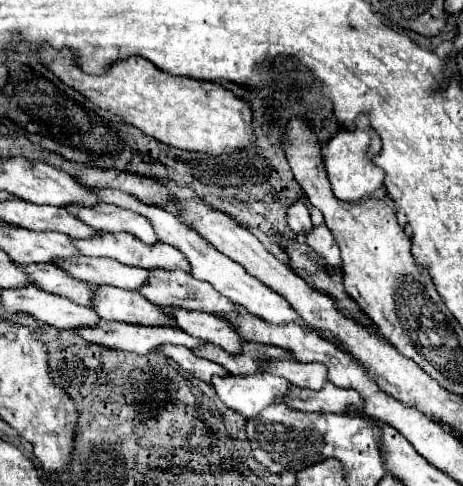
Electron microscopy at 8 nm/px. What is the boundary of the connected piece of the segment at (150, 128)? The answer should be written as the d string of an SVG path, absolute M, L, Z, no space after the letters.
M47 44L37 48L37 58L45 64L63 84L81 92L95 106L121 116L127 124L143 130L147 136L181 150L223 154L253 144L251 108L245 100L237 98L231 90L215 82L173 76L159 70L153 62L129 56L117 60L101 76L85 74L69 48L55 50Z

